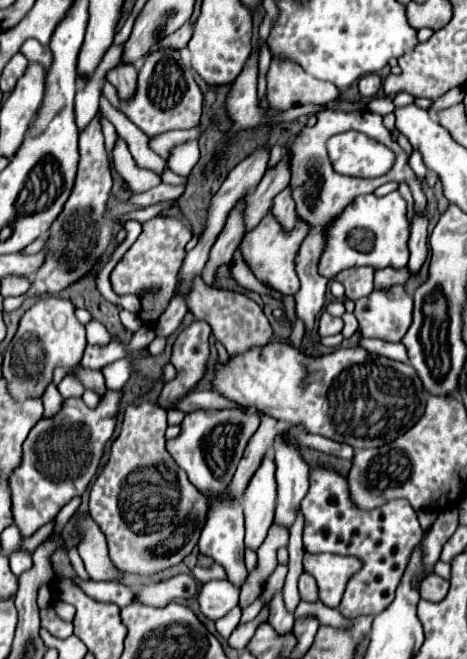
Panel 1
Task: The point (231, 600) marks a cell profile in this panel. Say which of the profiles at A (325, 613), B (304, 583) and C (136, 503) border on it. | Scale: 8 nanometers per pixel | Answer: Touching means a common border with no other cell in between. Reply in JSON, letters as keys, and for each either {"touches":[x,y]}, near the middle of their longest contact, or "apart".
{"A":"apart","B":"apart","C":"apart"}

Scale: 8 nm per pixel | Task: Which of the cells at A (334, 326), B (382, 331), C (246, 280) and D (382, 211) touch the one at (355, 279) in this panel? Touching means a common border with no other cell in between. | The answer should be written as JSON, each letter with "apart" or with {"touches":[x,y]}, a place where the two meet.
{"A":"apart","B":{"touches":[365,296]},"C":"apart","D":{"touches":[354,266]}}

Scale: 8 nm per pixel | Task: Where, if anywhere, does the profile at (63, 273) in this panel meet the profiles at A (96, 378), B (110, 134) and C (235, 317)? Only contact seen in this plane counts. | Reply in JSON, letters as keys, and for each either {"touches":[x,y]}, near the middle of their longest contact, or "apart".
{"A":"apart","B":{"touches":[103,136]},"C":"apart"}

